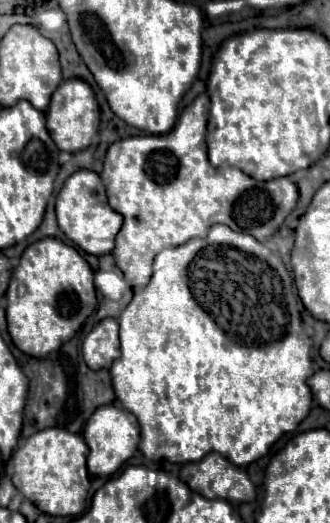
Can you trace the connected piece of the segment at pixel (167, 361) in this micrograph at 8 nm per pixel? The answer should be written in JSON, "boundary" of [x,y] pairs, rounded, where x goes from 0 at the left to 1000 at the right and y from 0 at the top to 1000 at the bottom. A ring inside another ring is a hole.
{"boundary":[[[655,430],[630,442],[618,457],[576,457],[570,465],[527,472],[527,476],[497,476],[473,488],[467,495],[467,522],[455,541],[406,560],[406,572],[394,583],[370,595],[364,610],[364,656],[370,656],[370,679],[352,686],[333,702],[339,713],[339,738],[352,763],[370,771],[382,786],[400,786],[430,820],[430,843],[424,843],[424,862],[464,880],[509,880],[521,885],[582,885],[606,881],[618,870],[655,862],[679,870],[697,885],[752,889],[770,885],[776,878],[800,874],[812,859],[861,832],[879,828],[903,816],[903,809],[933,793],[939,771],[945,771],[945,748],[927,736],[927,725],[952,713],[945,709],[945,690],[939,690],[939,663],[945,652],[915,641],[915,610],[903,595],[903,568],[891,560],[891,533],[873,522],[867,507],[855,495],[824,484],[800,465],[776,461],[764,449],[745,446],[715,446],[685,430]],[[497,759],[515,763],[509,782],[485,782],[485,771]]]}

